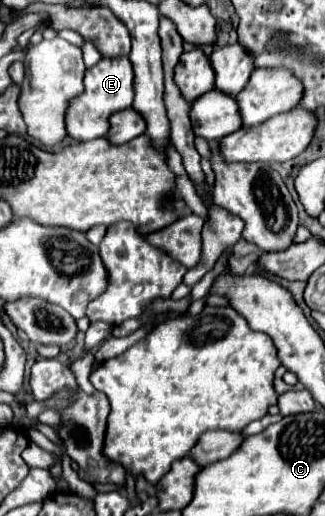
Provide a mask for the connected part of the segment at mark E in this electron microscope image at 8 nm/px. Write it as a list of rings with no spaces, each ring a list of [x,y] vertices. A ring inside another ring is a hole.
[[[103,58],[99,64],[87,70],[85,92],[81,94],[81,98],[75,98],[75,102],[71,102],[71,110],[67,110],[67,134],[79,142],[105,136],[109,130],[109,116],[113,112],[129,108],[133,96],[133,68],[129,58]]]

